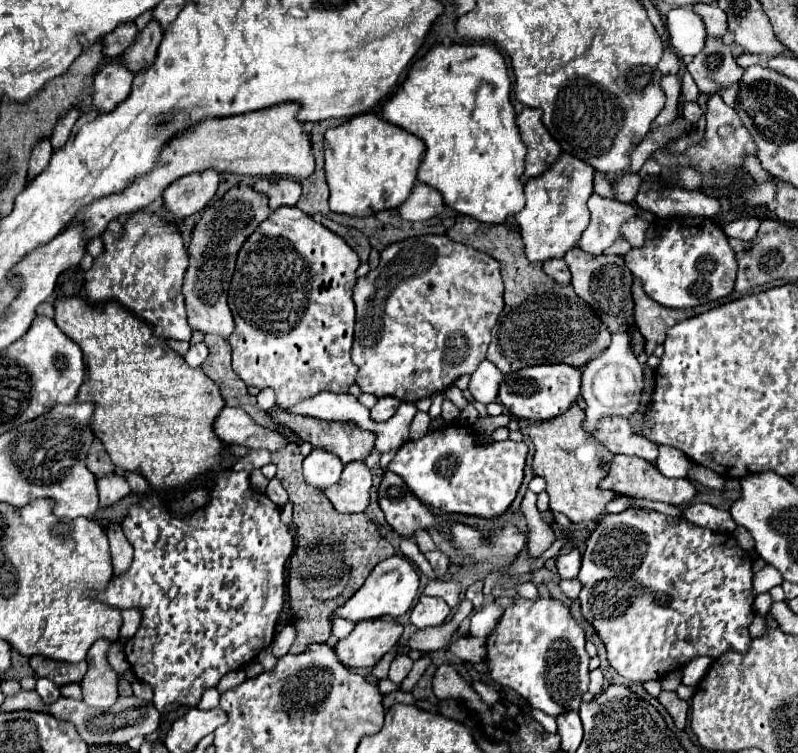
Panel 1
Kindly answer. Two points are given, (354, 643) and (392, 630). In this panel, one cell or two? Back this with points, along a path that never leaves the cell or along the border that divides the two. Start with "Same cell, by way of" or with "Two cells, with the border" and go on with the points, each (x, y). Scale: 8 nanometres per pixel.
Same cell, by way of (374, 645)

